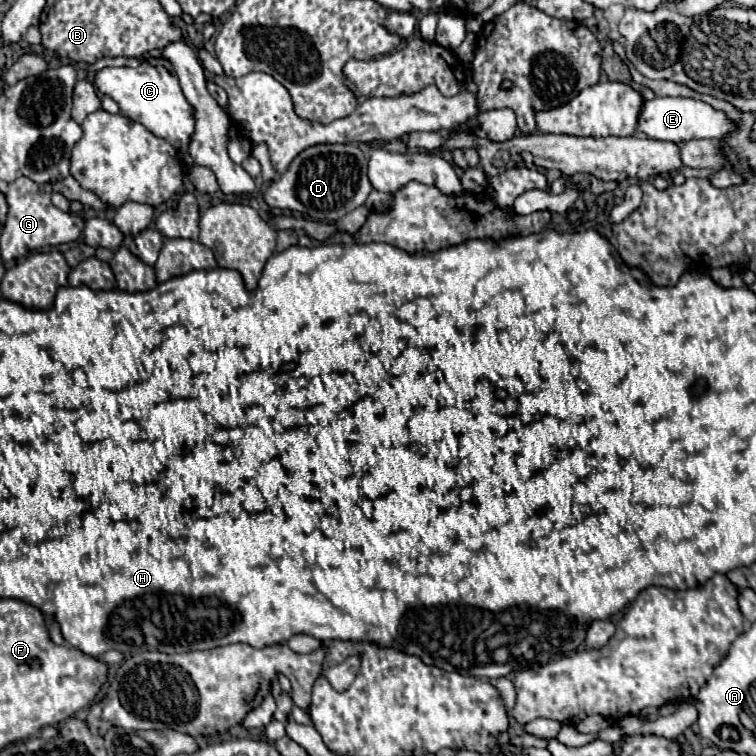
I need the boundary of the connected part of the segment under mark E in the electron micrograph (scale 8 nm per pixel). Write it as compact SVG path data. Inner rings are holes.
M653 98L643 102L637 132L653 138L653 140L669 140L669 142L683 142L693 138L723 138L731 130L731 122L725 118L723 112L713 110L709 104L693 98Z

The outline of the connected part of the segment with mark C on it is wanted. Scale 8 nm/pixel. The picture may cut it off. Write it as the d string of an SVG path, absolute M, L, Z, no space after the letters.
M147 58L137 68L103 68L95 74L95 86L101 94L111 96L121 106L123 116L129 116L131 120L143 124L155 136L161 136L169 144L175 144L179 152L187 152L195 120L169 60Z

